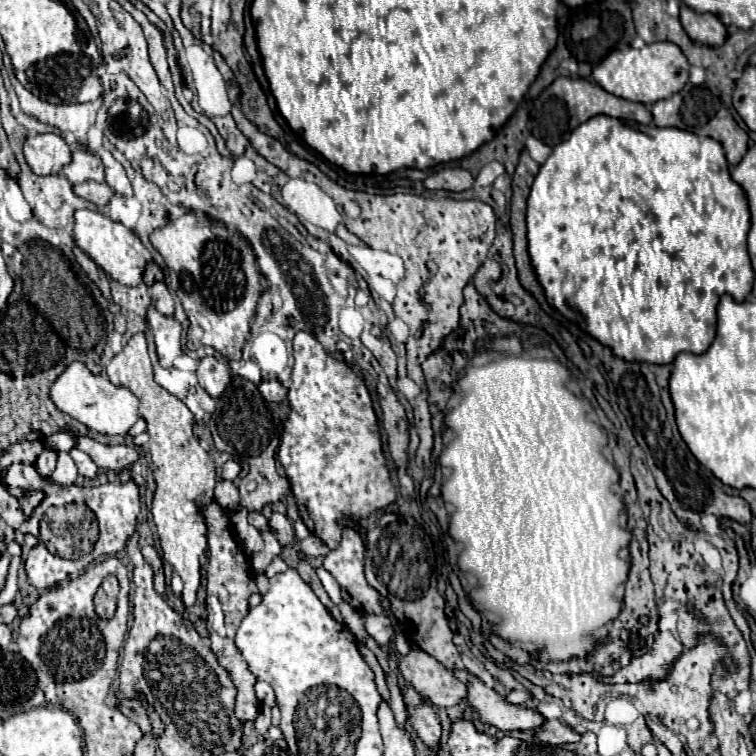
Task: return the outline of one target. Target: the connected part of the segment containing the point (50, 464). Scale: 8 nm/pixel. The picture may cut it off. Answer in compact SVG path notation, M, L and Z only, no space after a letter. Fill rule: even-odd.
M51 450L41 452L41 456L35 462L35 470L41 474L41 478L45 478L45 480L51 478L53 468L55 468L55 460L57 460L57 452L51 452Z

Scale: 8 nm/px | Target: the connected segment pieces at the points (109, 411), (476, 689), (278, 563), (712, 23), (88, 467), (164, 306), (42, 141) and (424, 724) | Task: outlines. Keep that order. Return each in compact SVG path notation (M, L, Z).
M71 362L65 368L65 372L53 382L53 386L49 390L49 398L63 414L77 418L87 428L107 434L107 436L111 436L111 434L125 436L127 430L139 420L137 398L129 390L111 384L107 378L91 374L83 362Z
M455 670L455 678L467 684L467 704L477 710L483 724L495 726L503 732L513 730L535 730L541 726L543 716L525 706L507 704L493 688L487 688L467 670Z
M275 556L273 558L273 562L263 570L263 574L267 576L267 578L273 578L275 574L279 574L279 572L285 572L289 566L283 562L283 558L281 556Z
M681 6L681 24L693 42L705 46L721 46L727 38L727 28L713 14L699 14L689 6Z
M71 448L69 454L71 454L71 458L75 460L75 464L77 464L77 468L79 468L79 474L81 474L83 478L87 478L87 480L95 480L95 478L97 478L99 468L97 468L97 464L95 464L85 452L81 452L81 450L77 450L77 448Z
M155 282L151 286L151 300L153 300L153 306L161 314L165 314L165 316L173 314L173 298L171 298L171 294L163 282Z
M31 134L23 144L23 154L29 168L37 176L57 174L61 166L69 164L71 152L65 140L57 134Z
M405 684L401 688L403 700L407 706L407 722L417 732L417 736L423 740L423 744L431 752L439 752L439 738L441 738L441 720L433 706L429 706L411 684Z

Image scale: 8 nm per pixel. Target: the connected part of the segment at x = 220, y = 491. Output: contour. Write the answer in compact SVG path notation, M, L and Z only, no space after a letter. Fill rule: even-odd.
M223 480L217 484L215 488L215 502L223 508L223 510L231 510L239 504L240 496L239 490L233 482Z

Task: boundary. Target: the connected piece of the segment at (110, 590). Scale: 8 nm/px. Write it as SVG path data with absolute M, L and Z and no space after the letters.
M113 576L105 578L105 582L99 586L95 594L95 610L101 618L111 618L117 602L117 592L119 592L119 584Z

